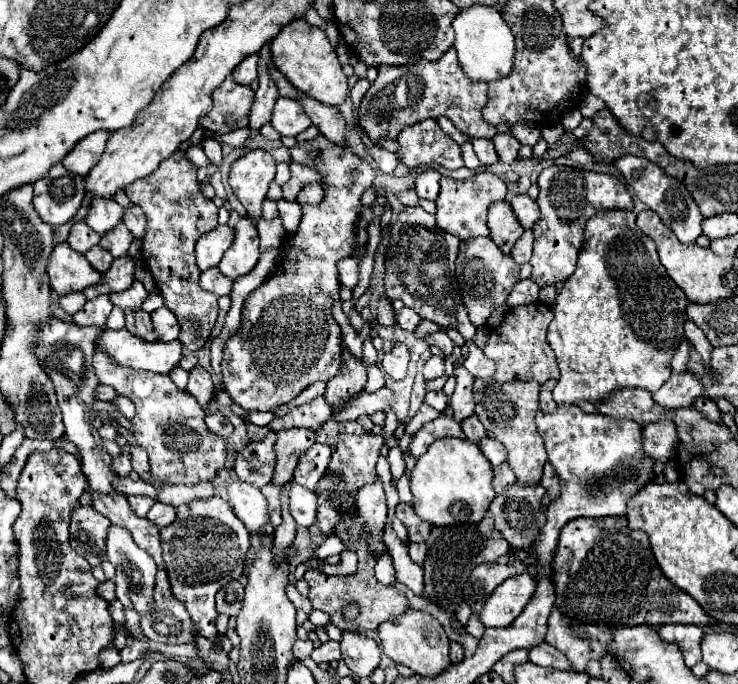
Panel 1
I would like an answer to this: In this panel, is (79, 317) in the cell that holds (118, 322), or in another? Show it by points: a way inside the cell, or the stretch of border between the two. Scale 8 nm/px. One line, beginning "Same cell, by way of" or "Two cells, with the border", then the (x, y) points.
Two cells, with the border (105, 327), (108, 316), (110, 315), (110, 312), (113, 310), (113, 307)

